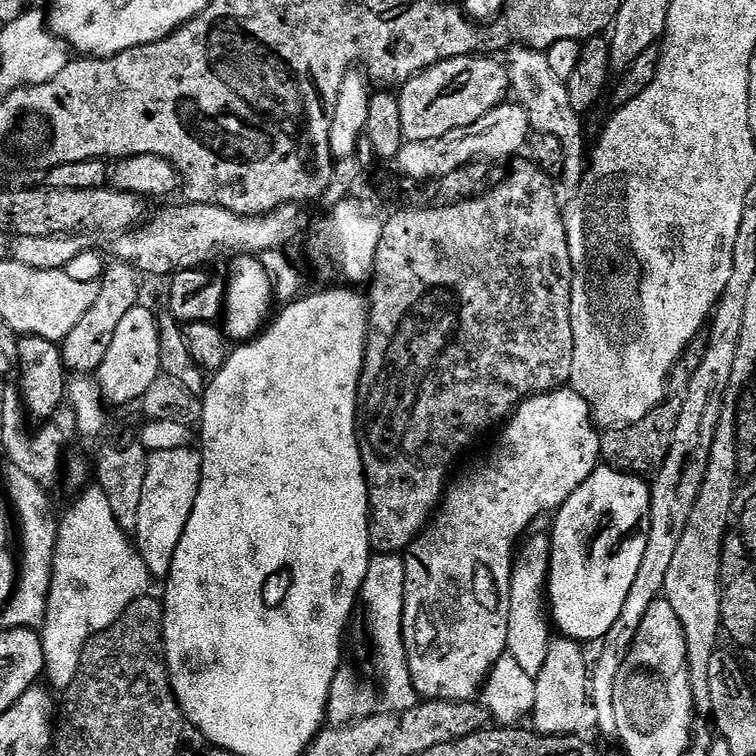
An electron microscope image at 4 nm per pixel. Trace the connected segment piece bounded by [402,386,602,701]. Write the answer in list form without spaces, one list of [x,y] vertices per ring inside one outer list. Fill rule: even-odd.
[[[565,386],[523,400],[503,425],[504,433],[497,438],[488,460],[451,481],[442,497],[442,507],[402,553],[406,566],[403,642],[412,686],[417,697],[425,701],[471,701],[477,695],[485,674],[508,646],[507,620],[516,539],[546,514],[543,512],[552,514],[563,506],[566,498],[601,463],[601,433],[593,423],[592,410],[581,393],[579,396],[570,389]]]

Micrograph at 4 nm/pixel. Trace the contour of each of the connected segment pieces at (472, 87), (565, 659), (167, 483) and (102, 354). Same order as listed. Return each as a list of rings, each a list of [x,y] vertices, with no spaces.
[[[484,54],[450,58],[404,82],[398,99],[405,141],[426,142],[442,138],[442,134],[450,134],[450,130],[477,124],[483,116],[490,114],[490,110],[505,103],[510,92],[508,69],[496,60],[499,59]]]
[[[567,638],[551,641],[549,654],[540,673],[537,674],[537,693],[530,715],[535,731],[542,736],[571,736],[579,733],[584,720],[584,707],[590,704],[590,664],[584,661],[584,652],[579,643]]]
[[[187,446],[151,453],[147,462],[146,479],[142,486],[141,505],[134,533],[134,544],[151,579],[167,579],[173,564],[174,550],[185,532],[186,522],[193,513],[201,484],[199,451]]]
[[[112,262],[104,269],[103,276],[98,283],[100,293],[98,302],[86,310],[86,314],[78,321],[78,326],[66,334],[66,338],[60,344],[60,353],[64,356],[64,366],[72,374],[96,374],[99,373],[102,362],[106,358],[106,350],[110,350],[110,342],[114,342],[115,331],[121,324],[122,318],[137,311],[136,303],[140,300],[141,273],[134,266]]]

